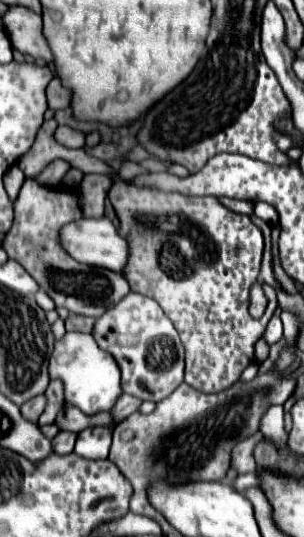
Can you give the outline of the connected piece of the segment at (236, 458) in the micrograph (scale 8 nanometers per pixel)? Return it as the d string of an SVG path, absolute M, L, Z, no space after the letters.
M259 433L251 435L251 439L243 439L235 451L231 451L231 469L237 473L251 473L257 469L255 459L253 459L253 447L259 443Z

